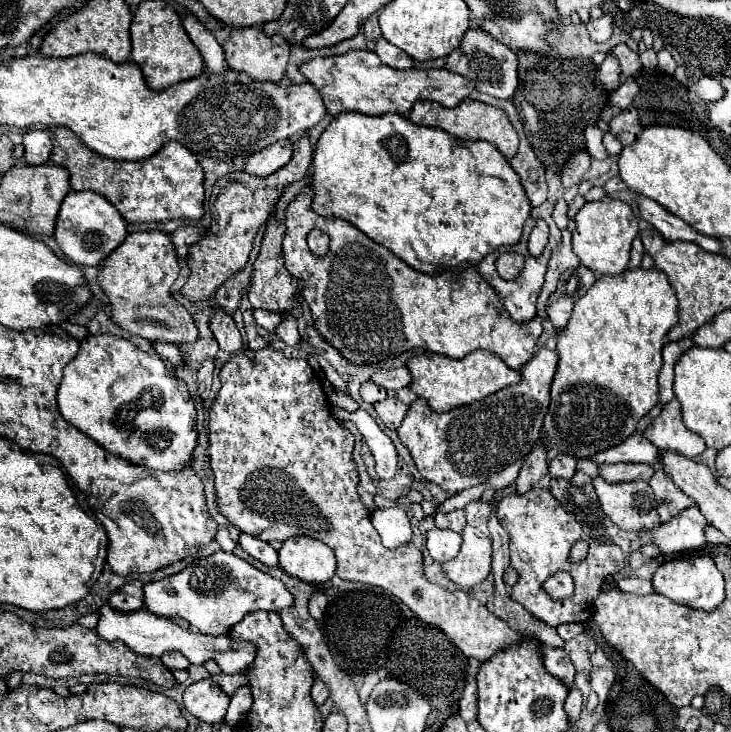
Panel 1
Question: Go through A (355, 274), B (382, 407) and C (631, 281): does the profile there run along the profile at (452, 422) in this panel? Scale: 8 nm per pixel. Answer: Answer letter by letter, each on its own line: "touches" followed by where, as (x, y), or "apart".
A: touches (526, 362)
B: touches (403, 418)
C: touches (550, 391)

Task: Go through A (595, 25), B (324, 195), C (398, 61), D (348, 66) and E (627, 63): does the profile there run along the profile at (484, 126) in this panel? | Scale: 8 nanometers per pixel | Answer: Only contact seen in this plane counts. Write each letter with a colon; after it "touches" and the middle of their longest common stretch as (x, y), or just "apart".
A: apart
B: touches (458, 136)
C: apart
D: touches (438, 103)
E: apart

